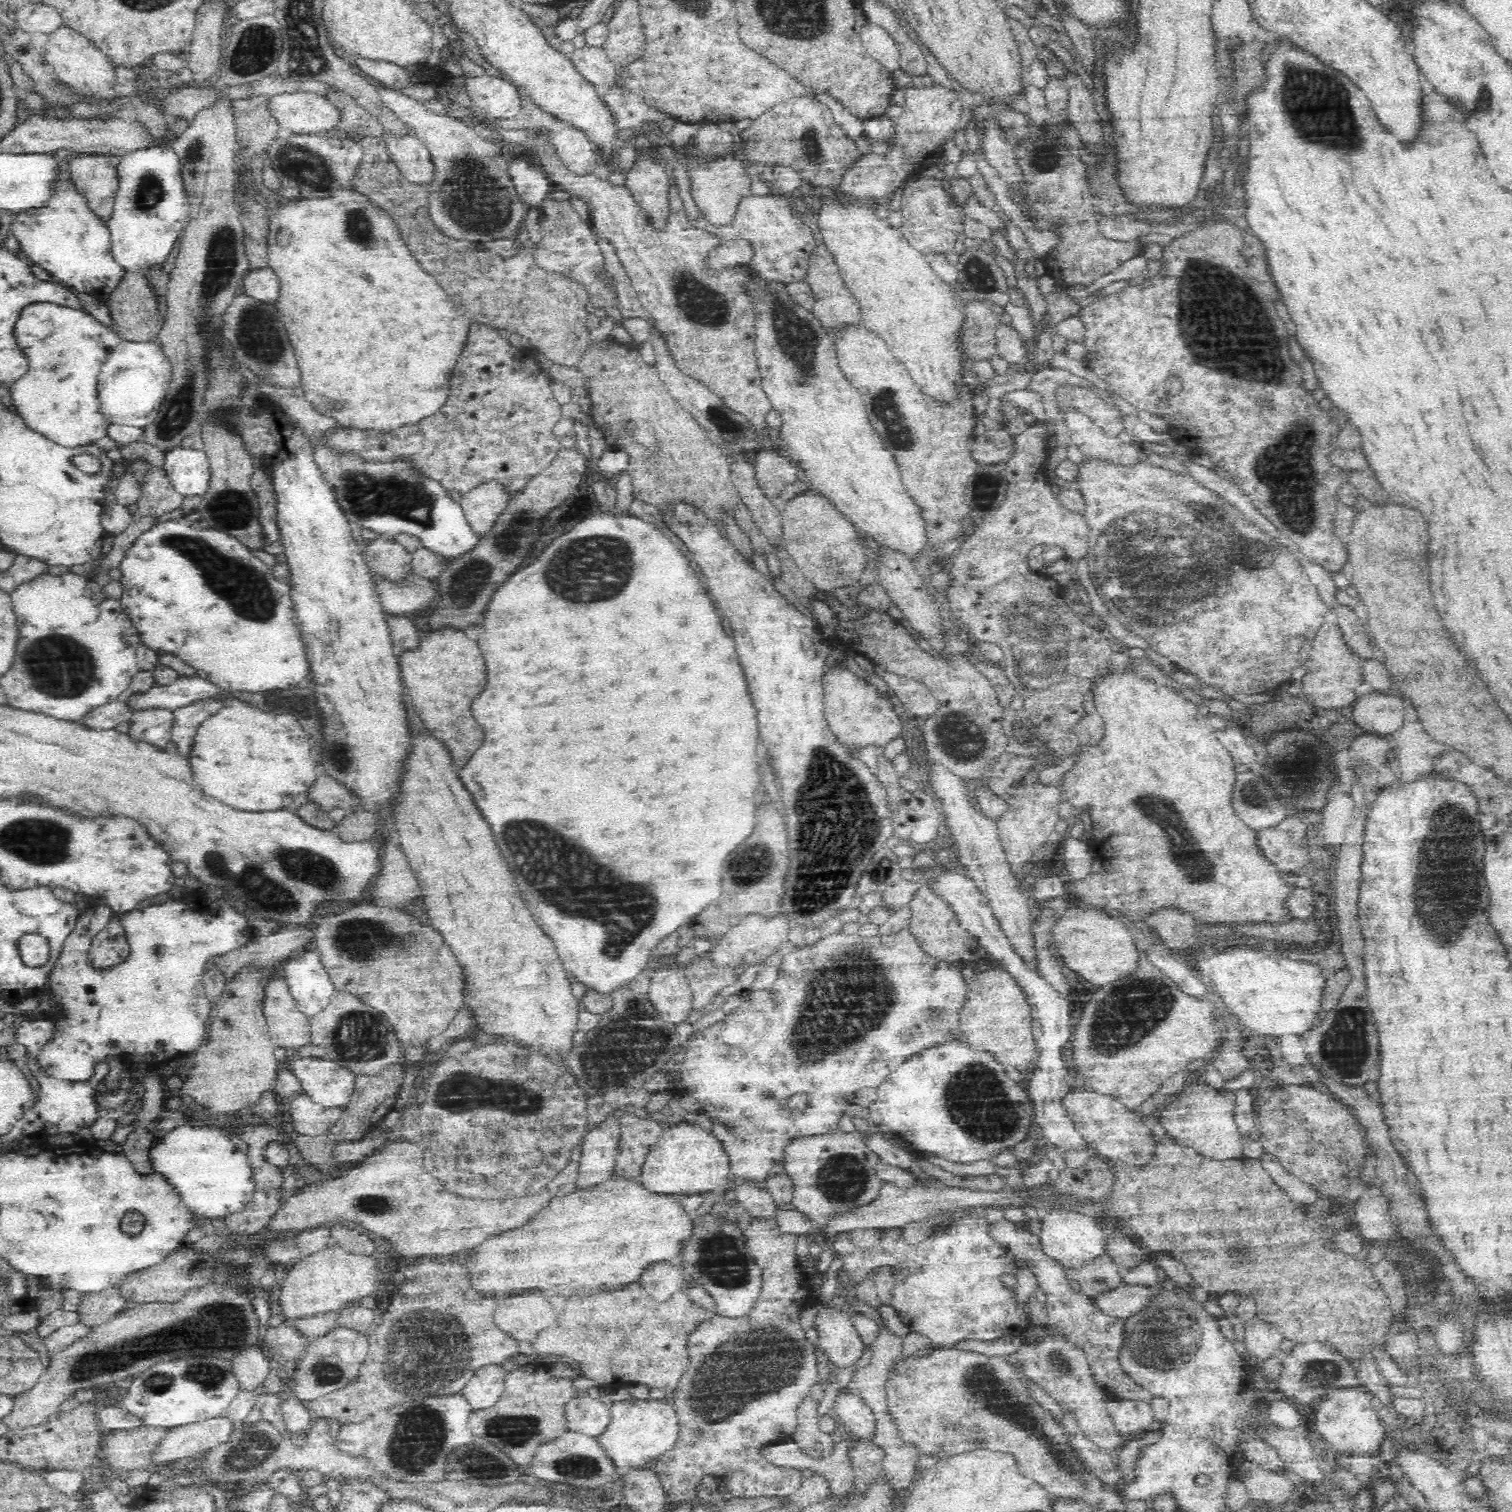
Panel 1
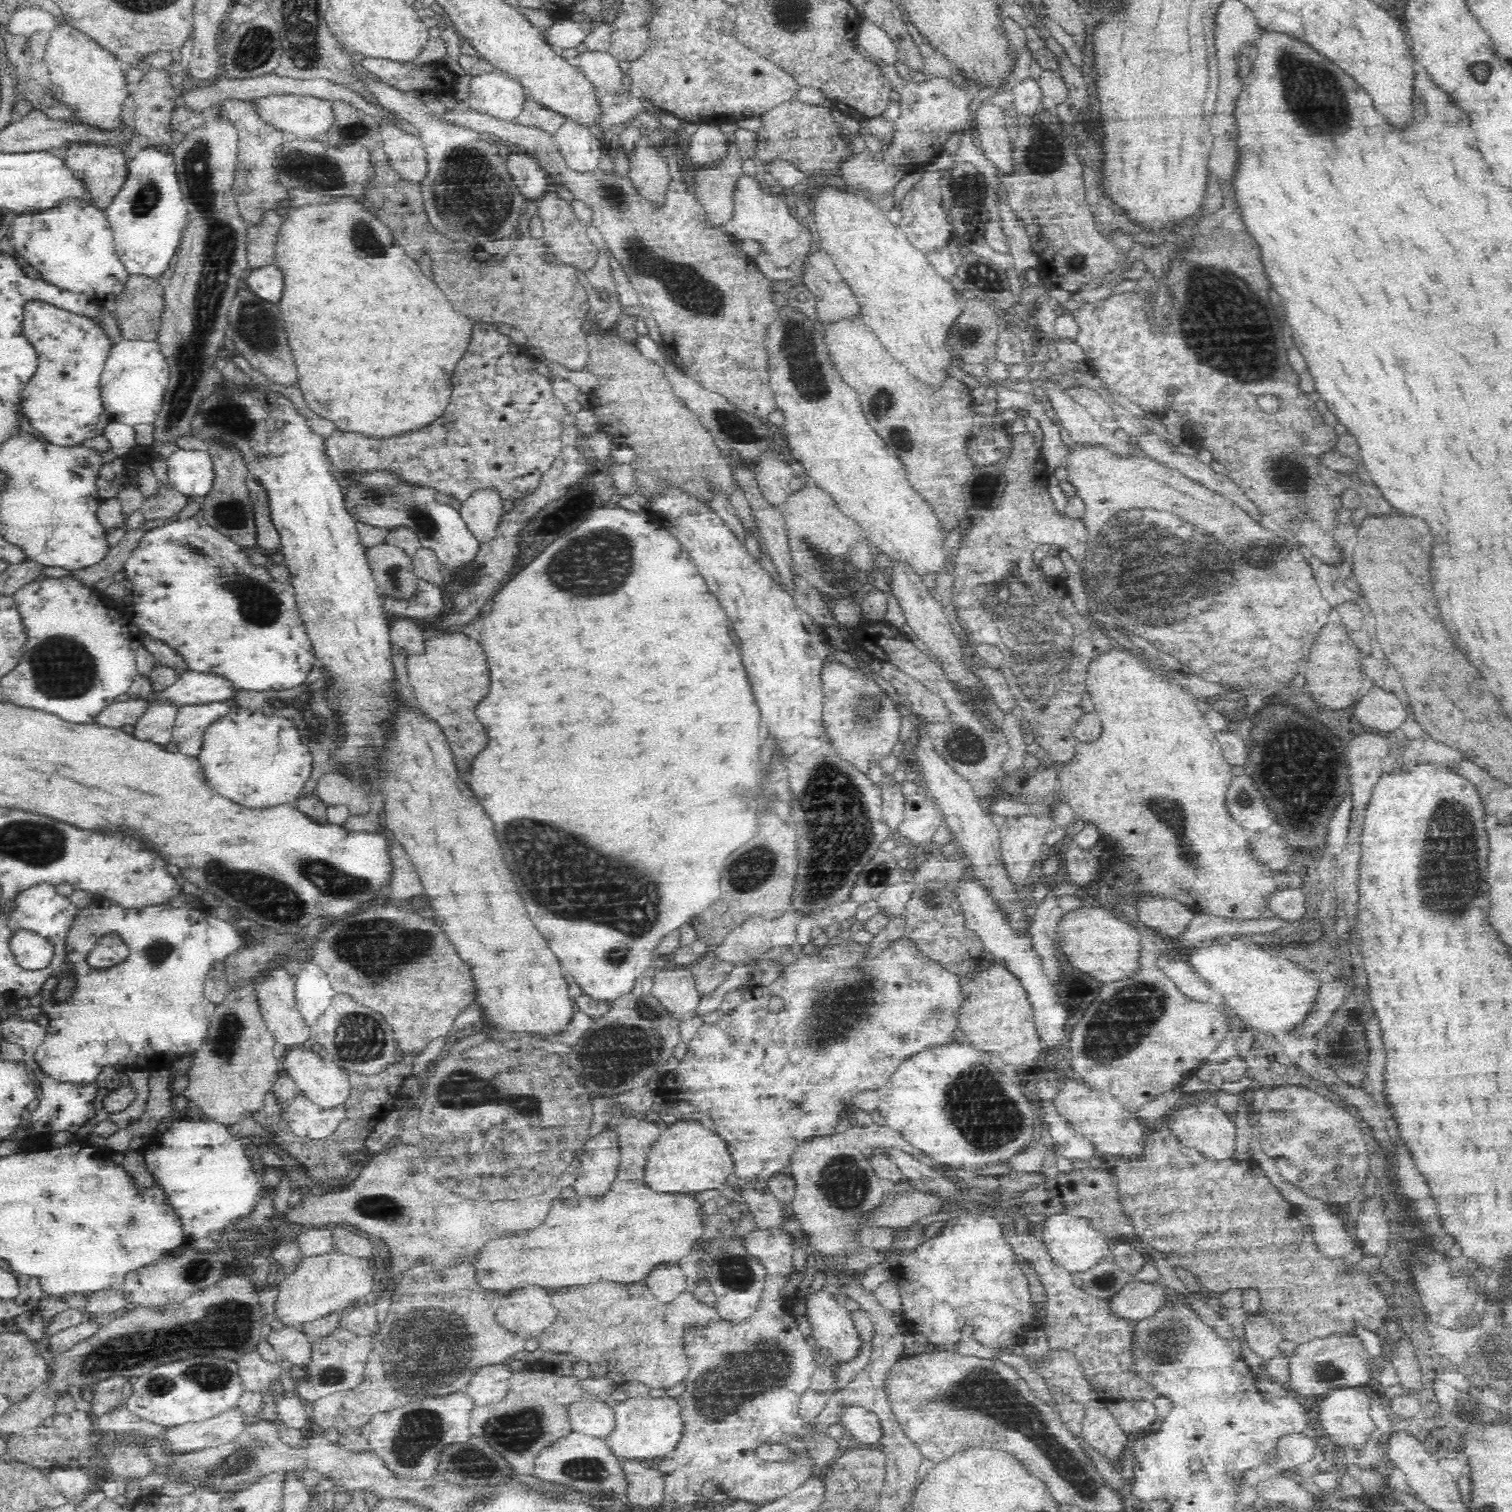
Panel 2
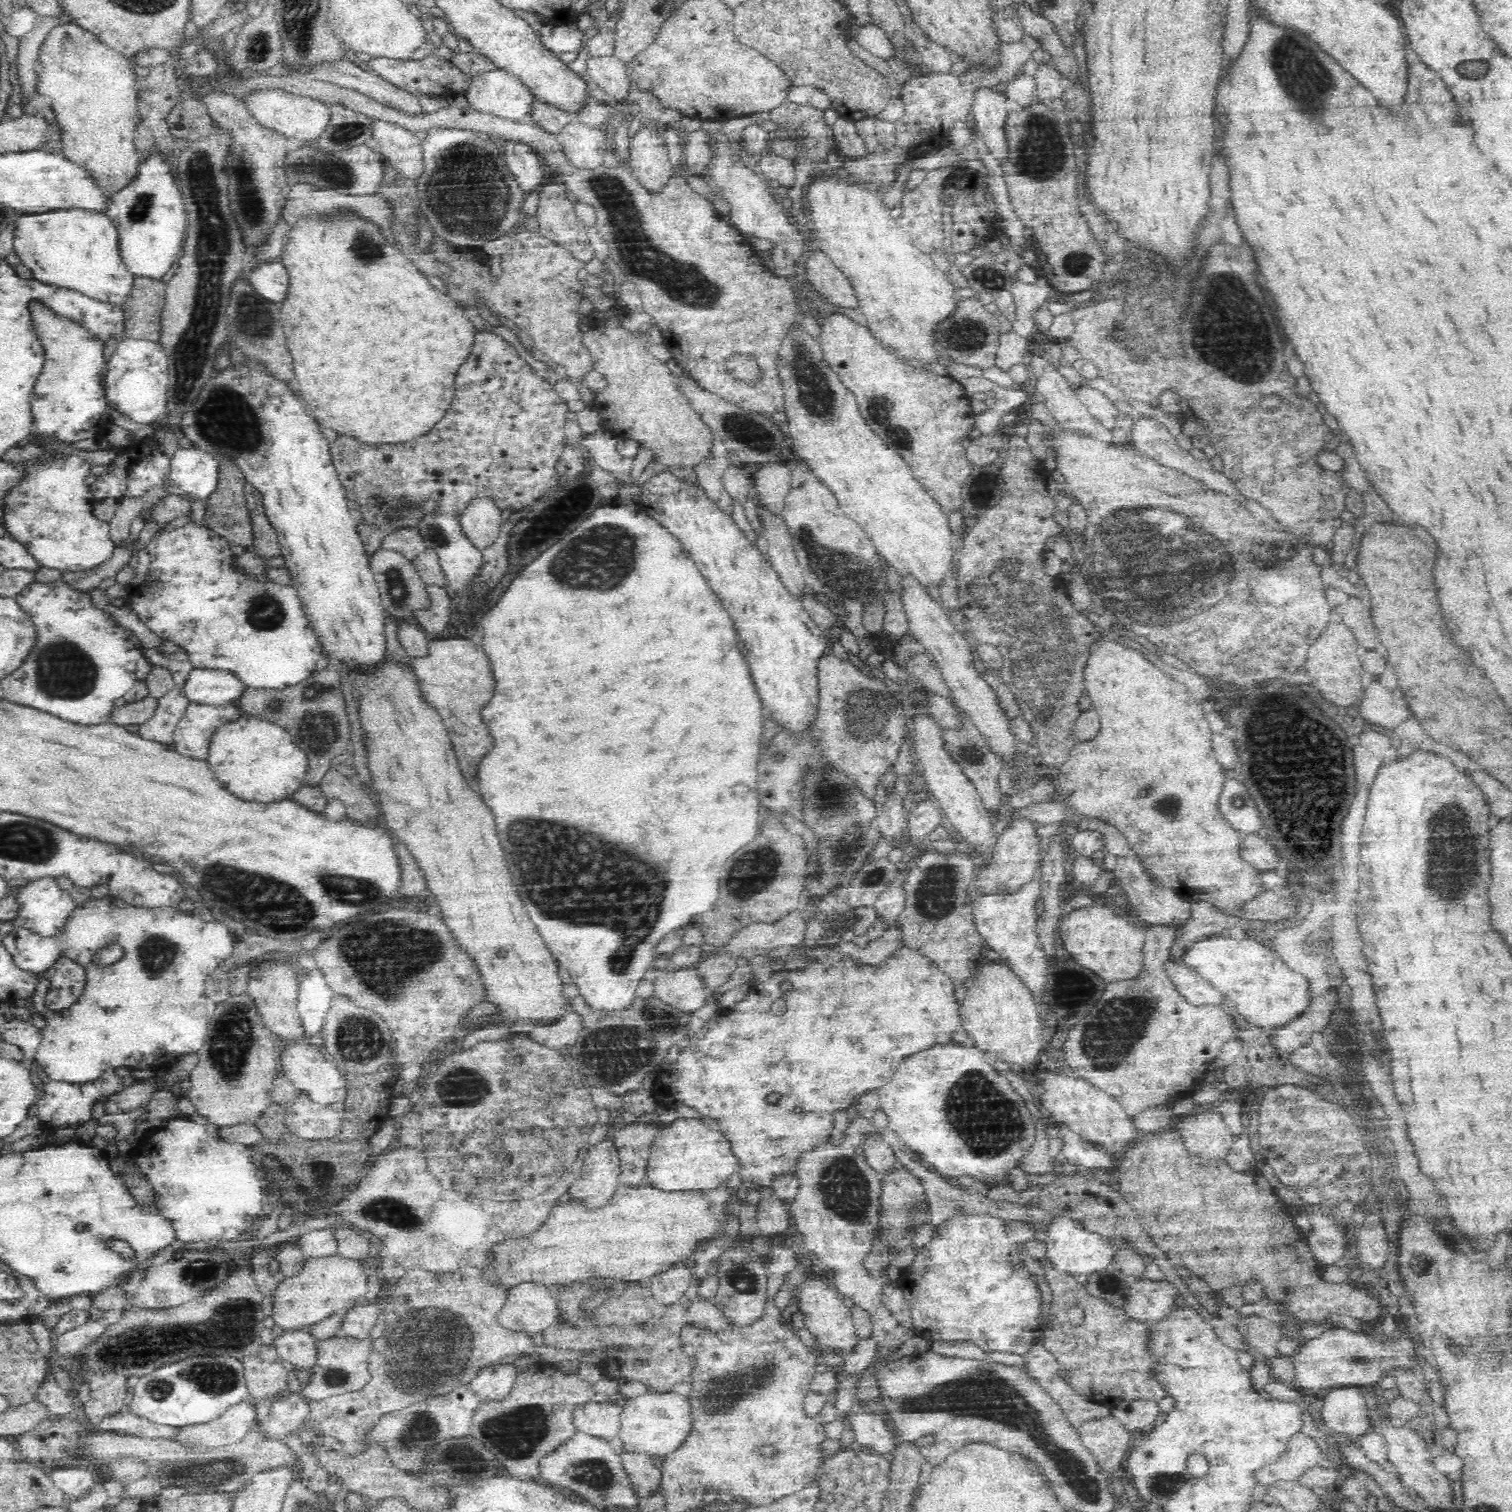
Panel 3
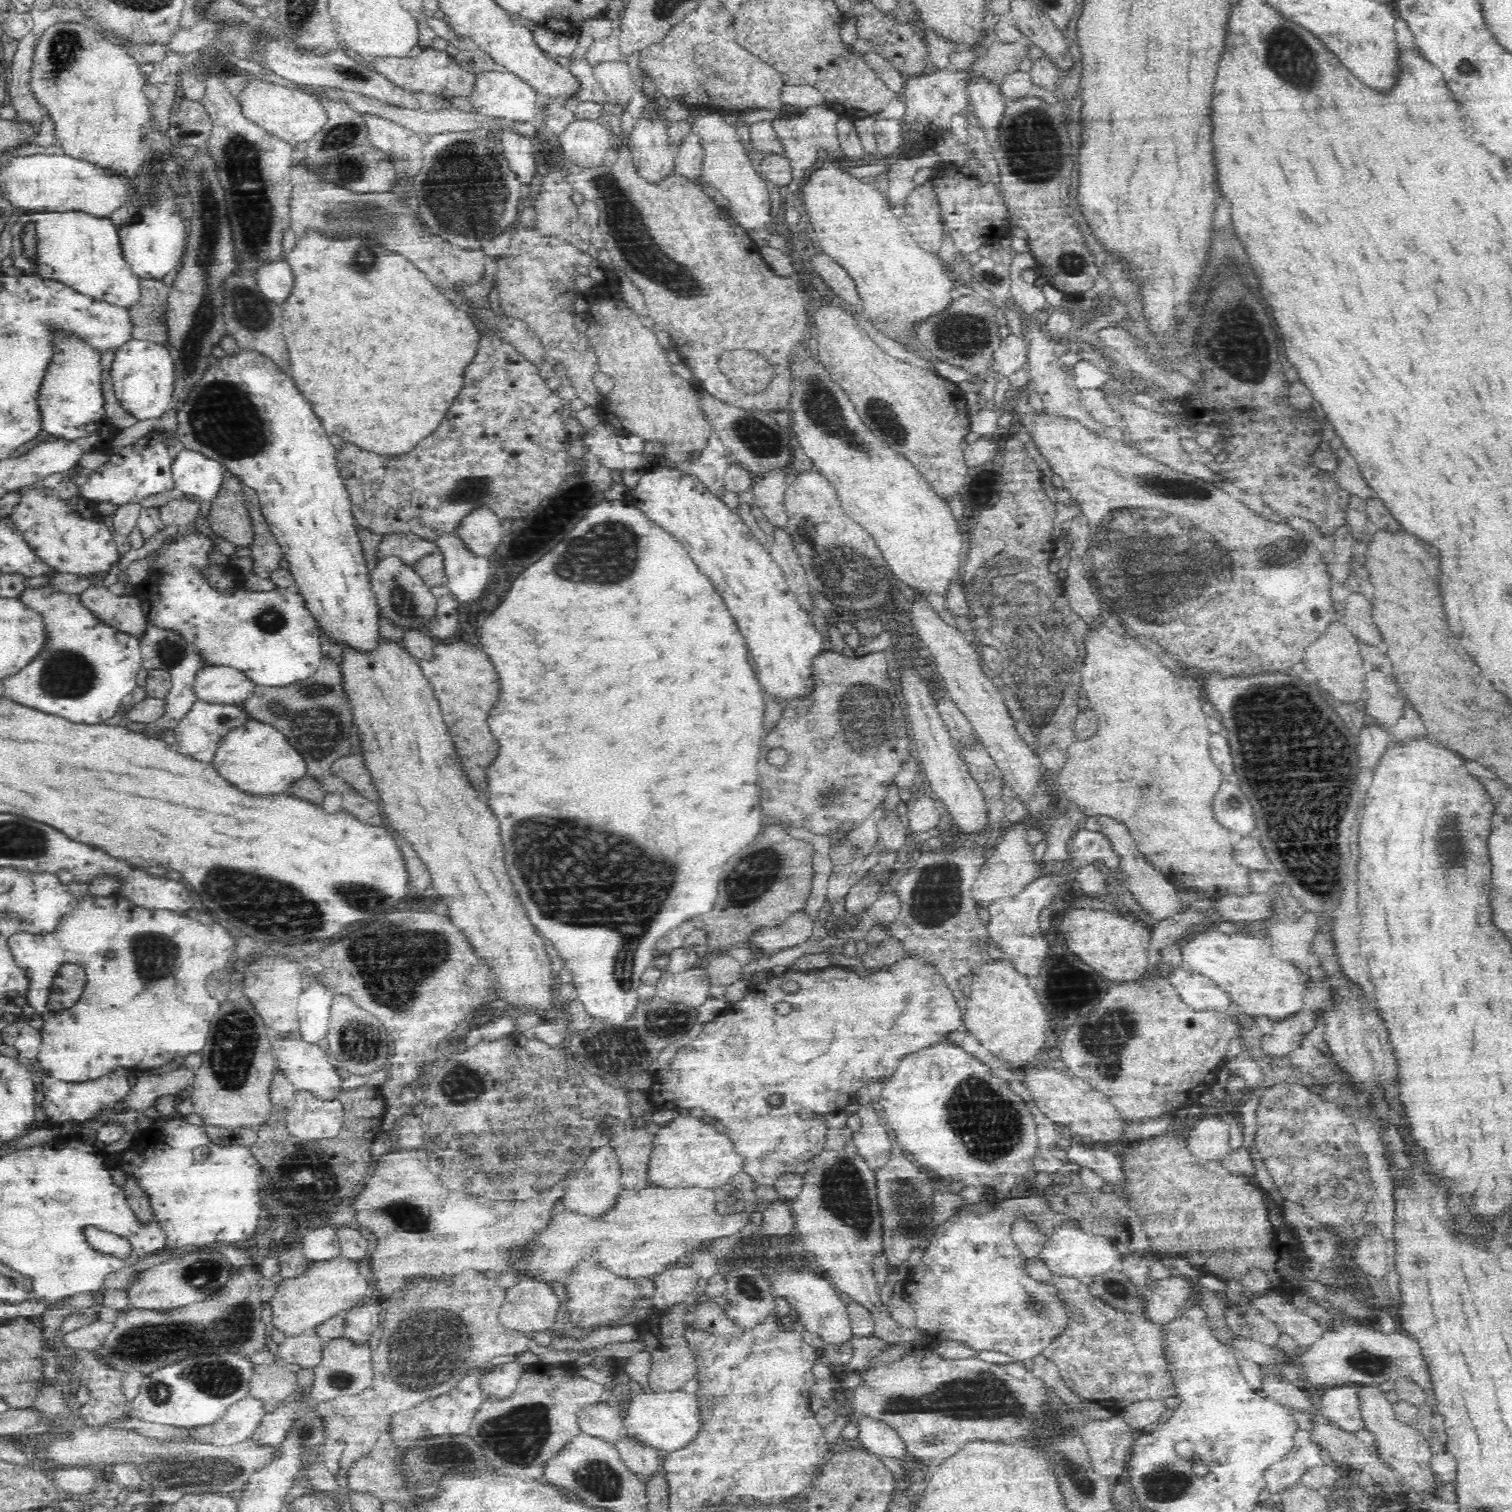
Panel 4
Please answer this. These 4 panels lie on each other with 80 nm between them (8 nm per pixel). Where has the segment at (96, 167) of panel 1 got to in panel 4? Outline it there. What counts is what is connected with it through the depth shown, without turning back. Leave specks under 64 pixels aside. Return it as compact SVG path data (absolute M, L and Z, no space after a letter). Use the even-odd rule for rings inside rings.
M83 23L56 24L42 34L37 43L31 91L52 118L63 154L90 162L123 180L135 180L144 160L144 153L141 152L142 128L149 124L151 109L150 101L142 91L146 76L140 71L140 65L127 51L108 42Z

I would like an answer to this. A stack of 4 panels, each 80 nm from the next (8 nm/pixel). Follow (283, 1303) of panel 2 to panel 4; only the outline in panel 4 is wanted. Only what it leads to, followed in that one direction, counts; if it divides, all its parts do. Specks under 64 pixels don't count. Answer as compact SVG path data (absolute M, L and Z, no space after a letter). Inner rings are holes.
M341 1254L328 1260L314 1261L314 1264L310 1262L308 1268L300 1276L287 1278L277 1286L277 1291L269 1302L273 1314L271 1323L286 1337L313 1333L319 1324L331 1316L358 1306L364 1294L368 1294L369 1284L370 1278L360 1274L358 1261L344 1258Z

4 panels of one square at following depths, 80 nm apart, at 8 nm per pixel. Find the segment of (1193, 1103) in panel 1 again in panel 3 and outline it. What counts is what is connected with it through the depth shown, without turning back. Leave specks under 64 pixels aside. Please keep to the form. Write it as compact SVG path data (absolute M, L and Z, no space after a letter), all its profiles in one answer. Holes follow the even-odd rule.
M1195 1107L1188 1114L1173 1118L1171 1128L1178 1131L1186 1148L1202 1158L1226 1158L1234 1142L1232 1130L1217 1108Z

